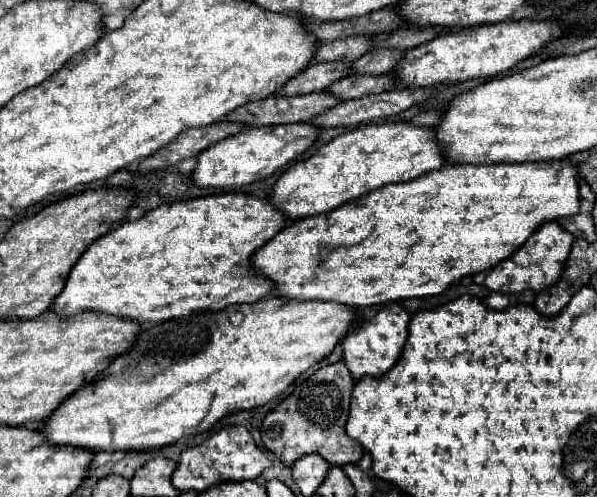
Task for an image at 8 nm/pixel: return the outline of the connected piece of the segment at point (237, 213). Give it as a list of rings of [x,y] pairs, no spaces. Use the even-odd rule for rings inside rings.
[[[236,192],[162,204],[142,218],[124,222],[116,230],[96,238],[72,266],[64,290],[50,304],[50,312],[60,316],[102,312],[144,326],[144,322],[156,324],[190,316],[198,310],[218,312],[230,304],[258,302],[272,292],[272,282],[250,270],[250,256],[278,230],[282,230],[284,222],[286,218],[280,216],[280,212],[276,212],[268,200]]]

